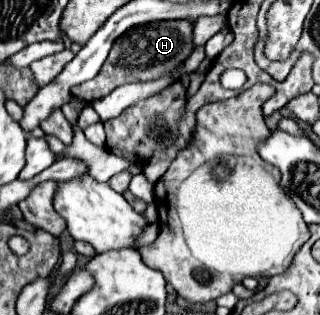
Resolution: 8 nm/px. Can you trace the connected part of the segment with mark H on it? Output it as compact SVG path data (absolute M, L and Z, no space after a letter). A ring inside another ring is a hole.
M188 20L150 22L150 24L144 24L144 26L130 28L126 34L122 34L114 42L110 56L104 62L98 76L84 82L84 84L72 86L72 96L86 100L86 102L100 100L122 84L160 78L168 70L182 64L190 54L192 54L192 22L188 22ZM136 42L138 42L138 46L136 46Z

